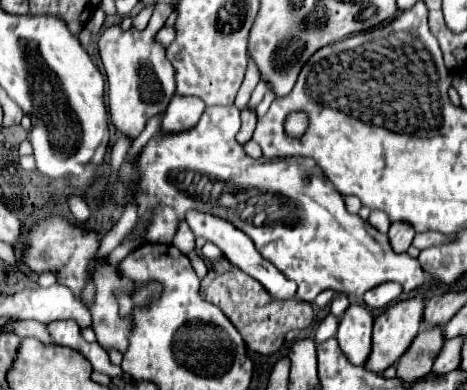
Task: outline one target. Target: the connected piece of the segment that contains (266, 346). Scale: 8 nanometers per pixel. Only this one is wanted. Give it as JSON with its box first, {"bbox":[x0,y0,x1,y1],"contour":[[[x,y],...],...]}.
{"bbox":[201,257,313,355],"contour":[[[221,257],[221,263],[211,263],[209,273],[201,279],[201,297],[213,305],[217,305],[227,319],[237,327],[243,341],[249,349],[261,355],[273,355],[283,347],[285,333],[295,329],[305,329],[313,323],[313,307],[299,299],[273,299],[257,279],[245,275],[237,265],[229,263],[229,259]]]}

